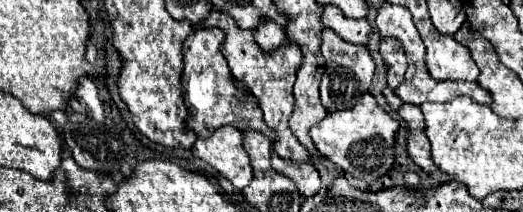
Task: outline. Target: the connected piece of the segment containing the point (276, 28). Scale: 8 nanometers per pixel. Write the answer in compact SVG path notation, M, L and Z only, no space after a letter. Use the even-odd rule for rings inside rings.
M266 19L264 23L260 23L254 29L254 41L258 43L258 47L264 53L272 53L272 51L276 51L276 49L280 49L282 45L288 43L284 27L274 23L274 21L270 21L270 19Z

